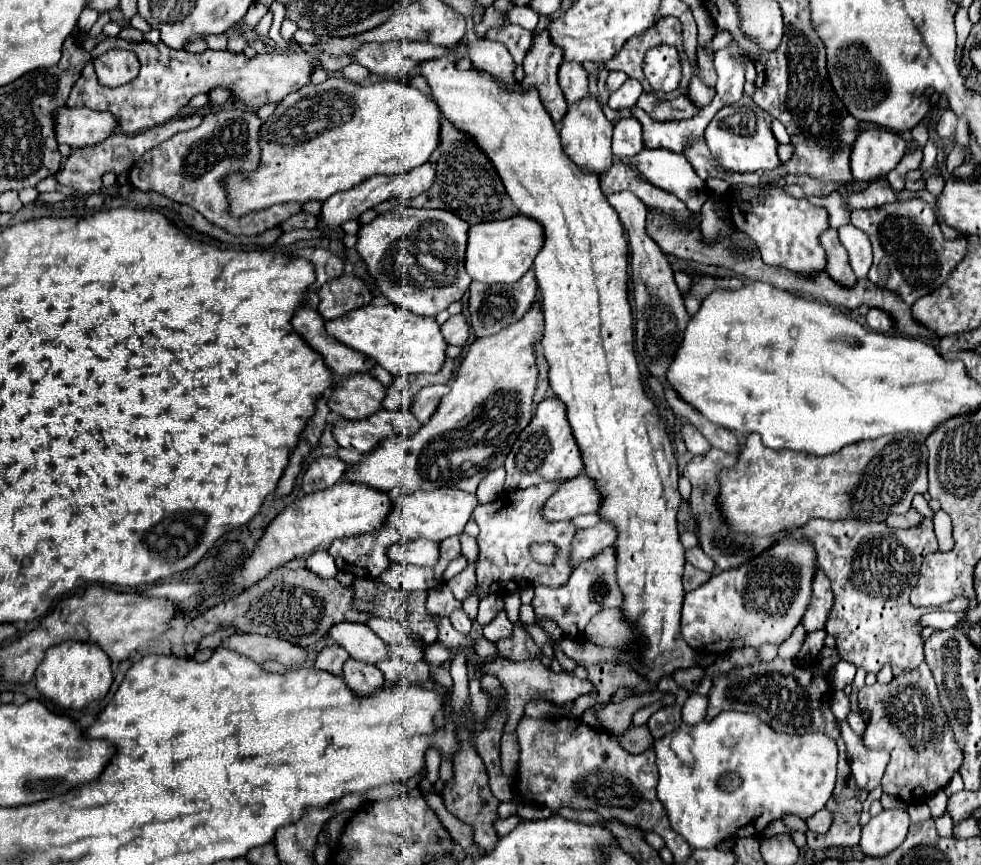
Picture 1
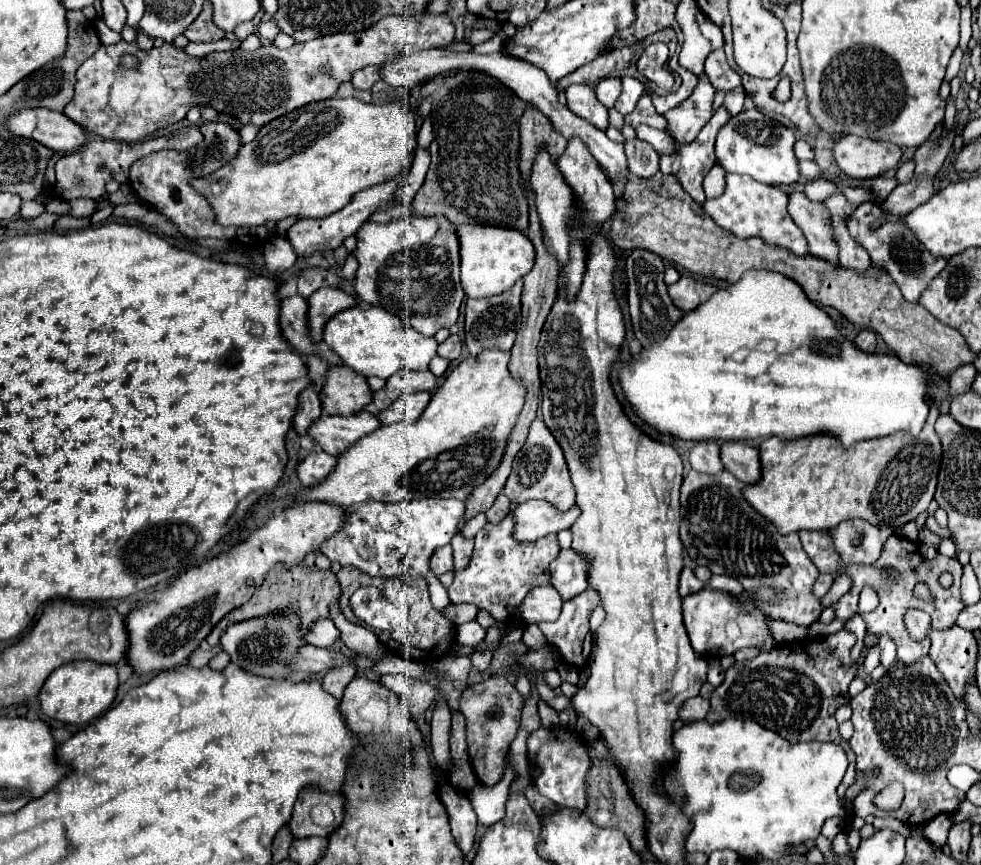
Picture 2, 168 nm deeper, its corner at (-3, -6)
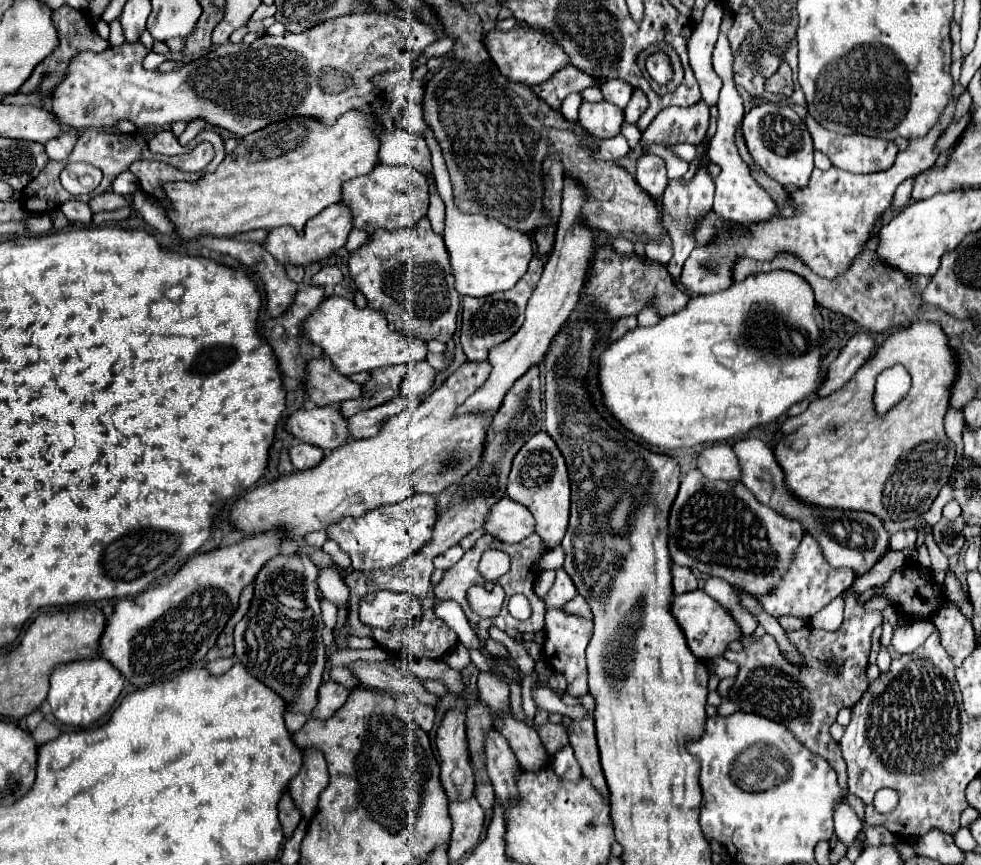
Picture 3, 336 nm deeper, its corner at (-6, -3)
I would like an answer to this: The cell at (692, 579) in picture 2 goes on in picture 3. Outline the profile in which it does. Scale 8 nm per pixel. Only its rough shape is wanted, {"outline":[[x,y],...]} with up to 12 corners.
{"outline":[[671,566],[673,592],[697,588],[697,578],[685,566]]}

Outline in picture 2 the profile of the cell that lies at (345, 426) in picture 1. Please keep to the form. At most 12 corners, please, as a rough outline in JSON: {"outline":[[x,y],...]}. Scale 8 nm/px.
{"outline":[[368,411],[322,415],[308,433],[330,455],[382,427]]}

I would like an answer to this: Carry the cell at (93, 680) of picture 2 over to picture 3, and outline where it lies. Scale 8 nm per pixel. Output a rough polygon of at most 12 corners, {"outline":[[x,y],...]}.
{"outline":[[103,658],[59,664],[47,702],[87,728],[113,708],[123,676]]}

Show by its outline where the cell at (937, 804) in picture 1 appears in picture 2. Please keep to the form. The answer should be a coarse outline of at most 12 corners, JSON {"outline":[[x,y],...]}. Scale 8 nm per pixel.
{"outline":[[936,815],[926,823],[924,835],[942,847],[952,815]]}

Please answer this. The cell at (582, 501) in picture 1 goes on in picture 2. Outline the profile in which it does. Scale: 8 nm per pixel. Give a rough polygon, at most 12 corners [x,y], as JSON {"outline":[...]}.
{"outline":[[548,501],[512,503],[516,539],[536,541],[570,529],[580,507]]}

